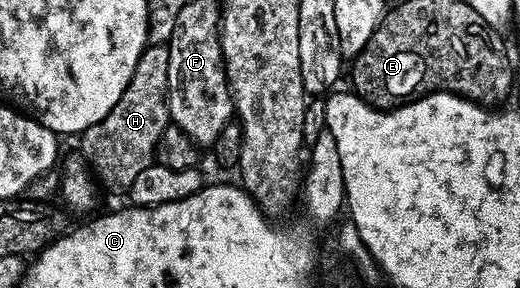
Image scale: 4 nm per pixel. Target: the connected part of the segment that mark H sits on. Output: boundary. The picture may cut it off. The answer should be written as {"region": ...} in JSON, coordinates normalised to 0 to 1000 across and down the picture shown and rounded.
{"region":[[[317,153],[283,160],[279,184],[271,191],[269,212],[263,219],[246,309],[233,330],[233,347],[210,385],[208,406],[192,417],[185,438],[173,441],[156,465],[154,521],[183,590],[183,611],[202,653],[208,646],[219,663],[240,667],[277,587],[294,576],[300,514],[327,431],[325,316],[321,309],[325,208],[327,174]]]}

